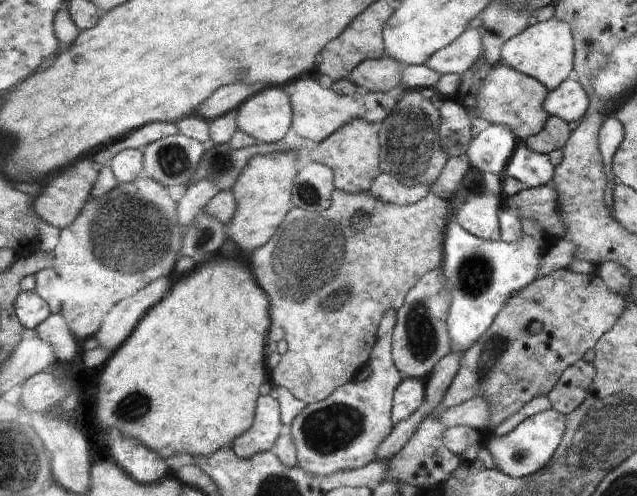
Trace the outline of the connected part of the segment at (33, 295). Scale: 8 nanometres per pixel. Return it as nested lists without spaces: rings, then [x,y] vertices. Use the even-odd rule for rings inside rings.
[[[36,290],[23,291],[17,300],[17,314],[29,329],[37,329],[52,314],[51,304]]]

